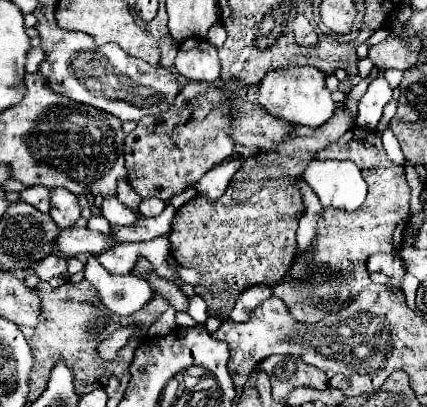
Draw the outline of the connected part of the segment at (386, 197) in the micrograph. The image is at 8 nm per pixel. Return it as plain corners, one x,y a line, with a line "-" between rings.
354,128
354,133
348,130
337,144
340,147
333,143
320,151
319,160
353,161
360,168
362,178
368,182
368,196
356,212
330,212
330,208
322,208
310,250
292,262
282,282
276,284
280,286
278,290
272,286
272,294
288,306
288,312
298,322
318,322
328,314
350,306
356,294
372,282
366,270
368,258
376,252
398,252
410,220
410,188
404,170
388,160
380,134
366,128

